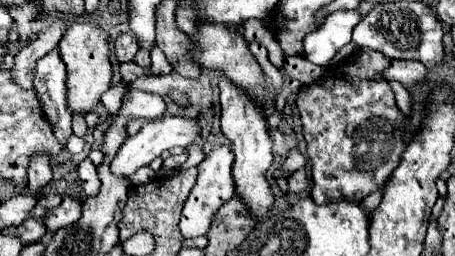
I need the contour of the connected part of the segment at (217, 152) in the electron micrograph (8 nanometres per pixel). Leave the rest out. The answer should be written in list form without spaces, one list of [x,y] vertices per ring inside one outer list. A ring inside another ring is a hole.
[[[218,145],[214,147],[206,159],[198,165],[198,181],[190,191],[190,197],[186,199],[184,211],[182,211],[182,219],[180,219],[180,231],[184,237],[200,237],[206,235],[206,231],[210,229],[210,223],[218,211],[218,207],[234,197],[234,181],[232,181],[232,161],[234,161],[234,153],[228,145]]]

